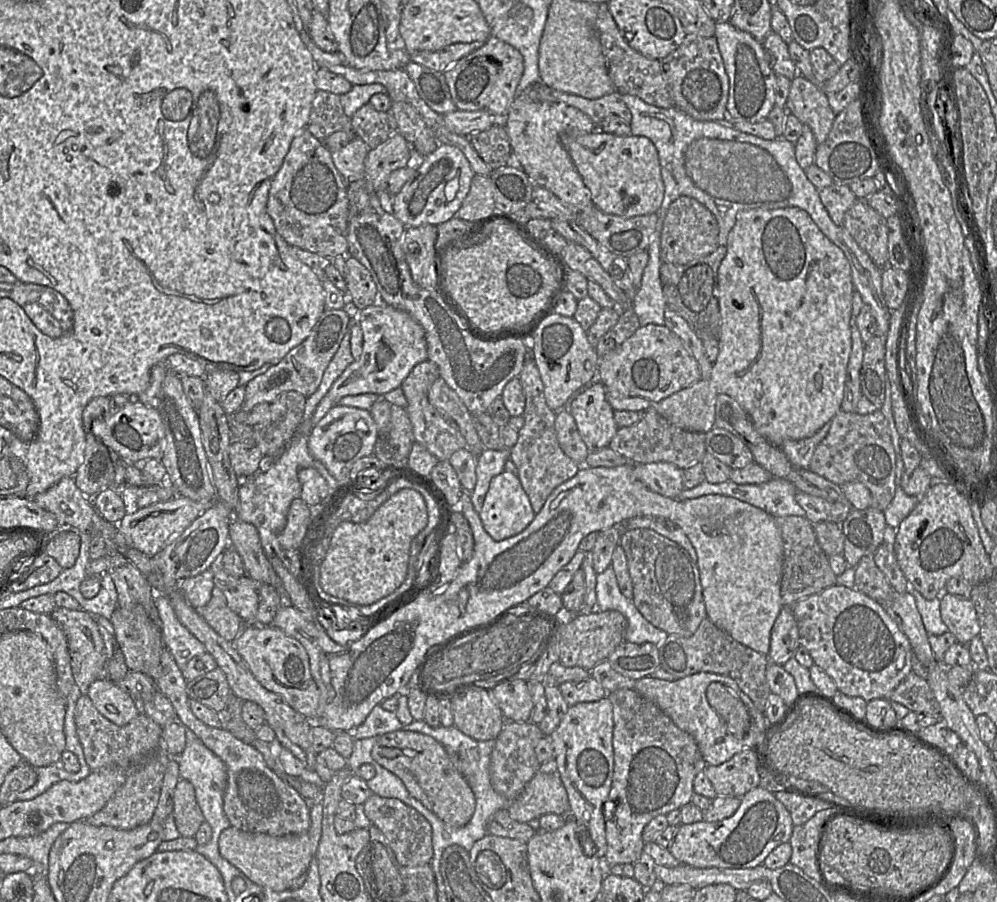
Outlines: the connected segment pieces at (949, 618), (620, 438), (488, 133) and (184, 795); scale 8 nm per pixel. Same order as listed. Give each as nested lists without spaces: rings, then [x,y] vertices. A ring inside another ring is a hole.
[[[947,592],[940,595],[940,615],[942,621],[953,634],[957,643],[967,645],[979,634],[980,626],[973,603]]]
[[[652,406],[636,424],[619,428],[609,444],[609,448],[626,457],[633,464],[669,462],[681,470],[693,463],[701,462],[706,453],[705,433],[691,432],[674,426],[661,416]]]
[[[493,125],[467,137],[480,157],[492,170],[507,166],[511,155],[511,143],[506,126]]]
[[[180,778],[173,793],[172,817],[181,836],[194,837],[205,817],[195,798],[195,789]]]

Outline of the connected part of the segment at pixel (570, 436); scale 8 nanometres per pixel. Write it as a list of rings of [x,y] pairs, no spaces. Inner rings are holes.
[[[564,408],[554,412],[555,431],[561,449],[574,462],[583,465],[590,451],[579,434],[575,419]]]

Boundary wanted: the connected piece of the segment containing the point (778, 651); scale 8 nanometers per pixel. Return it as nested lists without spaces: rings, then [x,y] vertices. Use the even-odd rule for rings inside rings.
[[[783,606],[770,633],[769,660],[784,665],[799,646],[799,633],[792,606]]]

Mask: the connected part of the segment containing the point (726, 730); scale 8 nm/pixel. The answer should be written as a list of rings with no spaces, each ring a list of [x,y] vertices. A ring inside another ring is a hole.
[[[699,672],[674,681],[666,681],[651,676],[636,680],[634,690],[642,697],[655,703],[681,730],[689,733],[696,741],[704,761],[711,766],[718,766],[735,754],[746,749],[750,734],[736,734],[736,727],[731,726],[712,707],[707,697],[711,683],[718,682],[732,691],[741,691],[736,682],[721,674]]]

